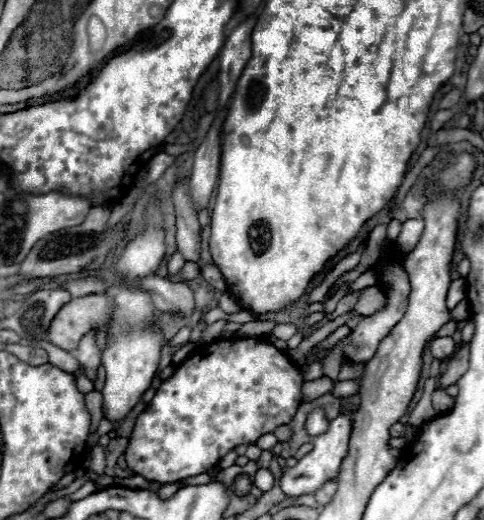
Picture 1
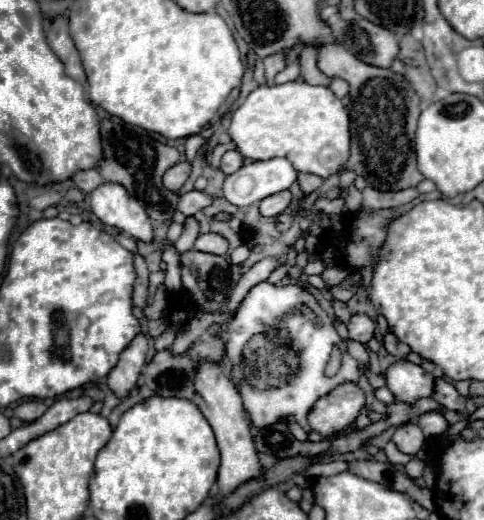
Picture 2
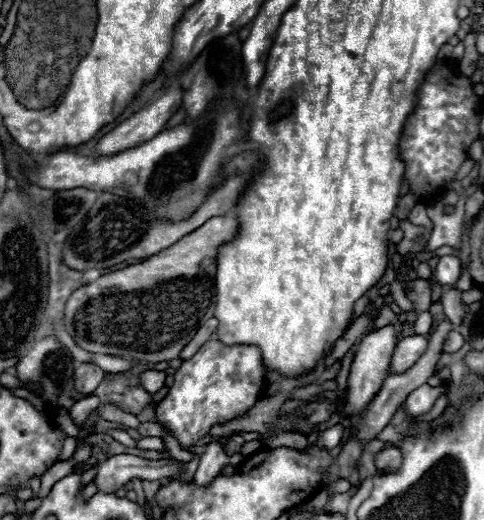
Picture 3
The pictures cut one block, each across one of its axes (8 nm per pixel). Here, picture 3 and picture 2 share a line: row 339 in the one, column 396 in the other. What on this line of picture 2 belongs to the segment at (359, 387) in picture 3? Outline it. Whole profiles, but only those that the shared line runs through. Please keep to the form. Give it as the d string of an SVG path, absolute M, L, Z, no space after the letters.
M404 360L388 368L386 386L396 396L398 402L416 404L422 398L432 398L434 388L436 388L436 378L424 372L422 366L416 366Z

